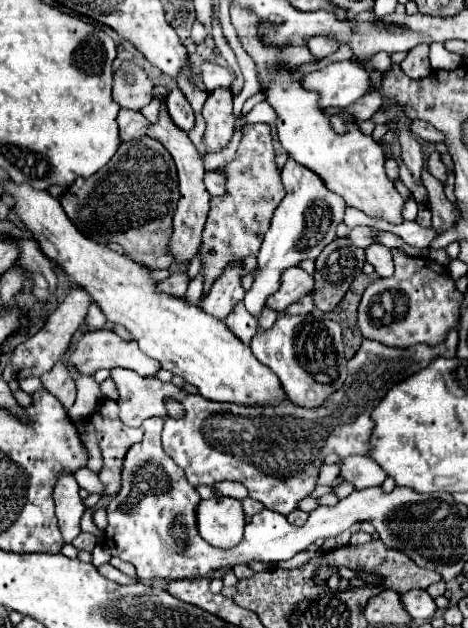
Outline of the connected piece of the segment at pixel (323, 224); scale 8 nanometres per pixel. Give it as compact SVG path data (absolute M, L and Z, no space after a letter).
M288 159L288 163L282 169L282 181L286 187L286 197L274 211L272 225L266 231L262 247L256 255L258 263L254 283L244 297L244 307L256 319L260 317L266 299L280 289L282 271L296 267L304 259L316 259L322 253L322 249L336 237L336 227L344 219L346 209L346 203L340 199L340 195L326 189L322 179L318 179L318 175L302 167L300 163L294 163L292 159Z

